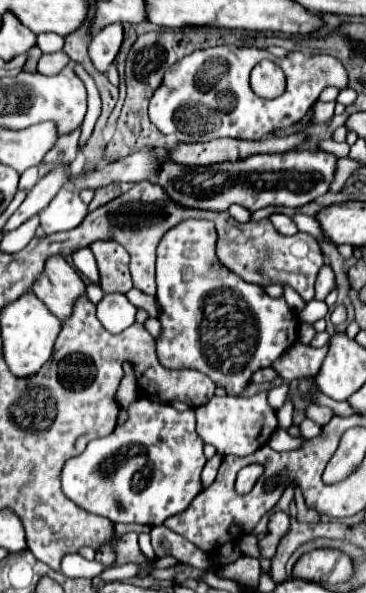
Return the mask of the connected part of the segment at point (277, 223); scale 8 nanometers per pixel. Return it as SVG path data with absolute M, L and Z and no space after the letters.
M272 214L270 216L270 220L274 222L274 228L276 230L280 230L282 234L286 234L286 236L292 236L292 234L296 234L298 232L298 228L296 228L296 224L294 224L294 220L290 218L290 216L286 216L286 214Z

